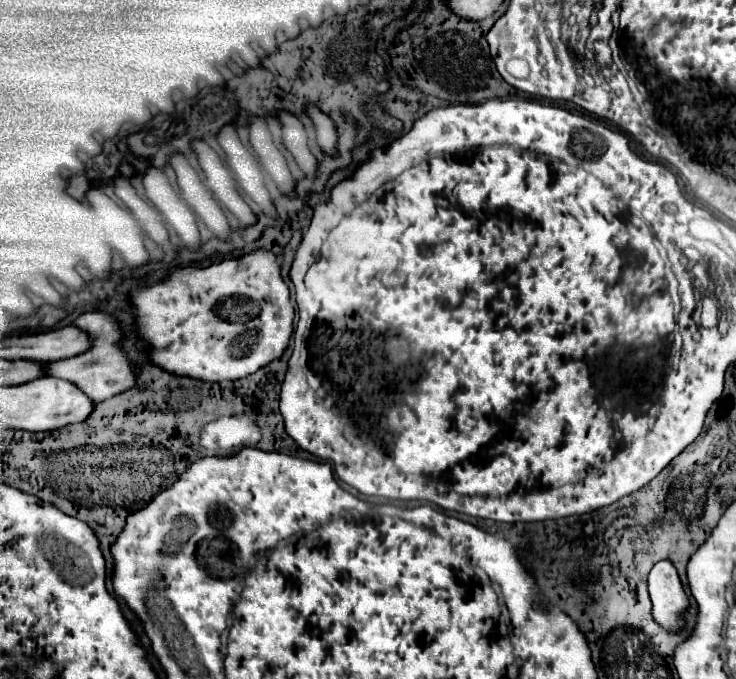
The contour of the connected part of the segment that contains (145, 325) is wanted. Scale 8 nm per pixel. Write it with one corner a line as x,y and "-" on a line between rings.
266,249
242,259
226,259
206,269
180,269
162,283
134,291
132,303
138,329
152,347
150,359
166,371
202,381
234,381
256,373
284,353
294,331
294,307
288,285
280,277
278,259

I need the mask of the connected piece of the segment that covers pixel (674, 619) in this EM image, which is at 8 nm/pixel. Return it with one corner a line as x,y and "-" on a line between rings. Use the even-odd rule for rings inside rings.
658,561
648,577
648,589
652,599
652,613
656,623
668,631
684,627
682,613
688,607
688,597
682,589
678,573
670,561

